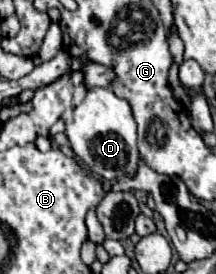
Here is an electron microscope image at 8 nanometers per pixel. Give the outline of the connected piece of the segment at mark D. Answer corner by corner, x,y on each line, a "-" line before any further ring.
88,89
84,101
72,111
72,121
66,125
66,135
76,157
82,159
90,167
92,175
100,177
102,181
132,175
140,163
136,147
136,123
130,105
124,99
118,99
112,89

